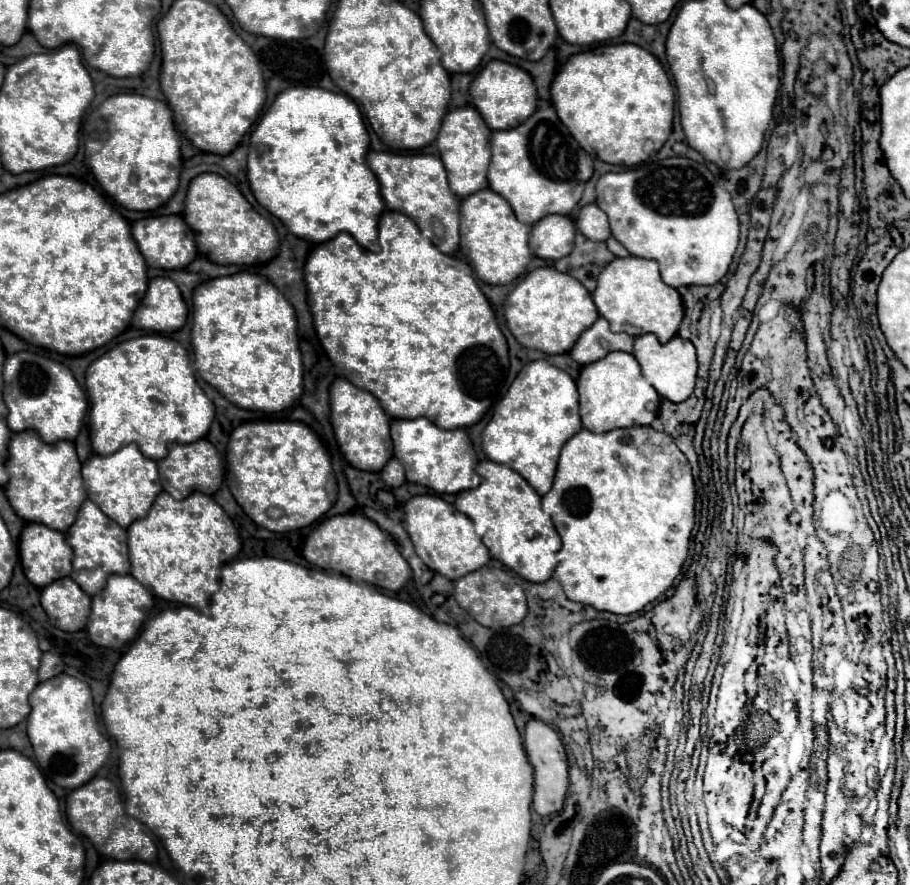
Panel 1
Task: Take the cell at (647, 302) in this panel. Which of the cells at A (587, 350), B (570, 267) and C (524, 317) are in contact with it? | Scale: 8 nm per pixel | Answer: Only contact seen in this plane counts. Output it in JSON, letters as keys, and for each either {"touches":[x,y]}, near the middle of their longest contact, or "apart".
{"A":{"touches":[615,331]},"B":{"touches":[599,273]},"C":{"touches":[595,305]}}

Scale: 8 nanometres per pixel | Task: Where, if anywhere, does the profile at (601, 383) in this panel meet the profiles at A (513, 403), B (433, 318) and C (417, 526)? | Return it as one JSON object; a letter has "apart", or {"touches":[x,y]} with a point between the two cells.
{"A":{"touches":[579,403]},"B":"apart","C":"apart"}

